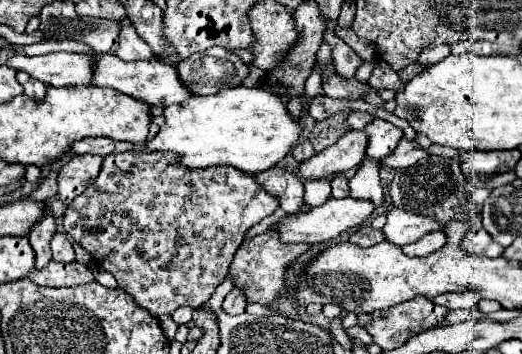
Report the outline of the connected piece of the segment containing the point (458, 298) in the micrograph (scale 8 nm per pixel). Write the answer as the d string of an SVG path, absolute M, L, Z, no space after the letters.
M465 291L465 293L445 293L433 299L435 305L443 305L447 309L471 309L477 305L479 293L477 291Z

